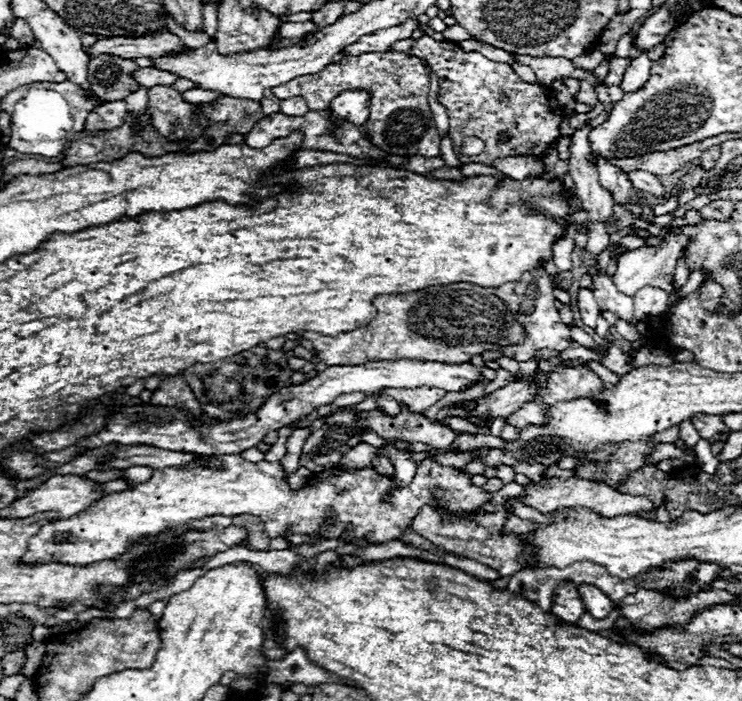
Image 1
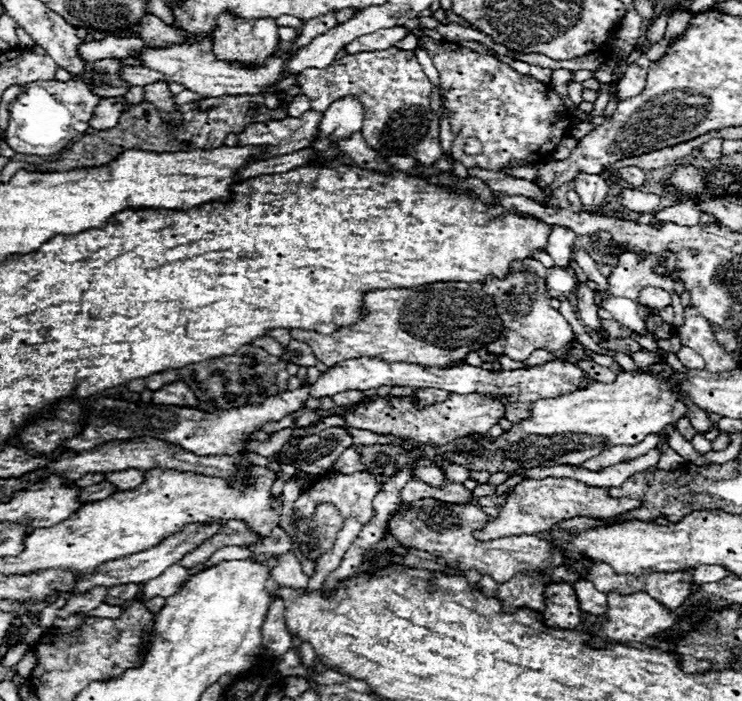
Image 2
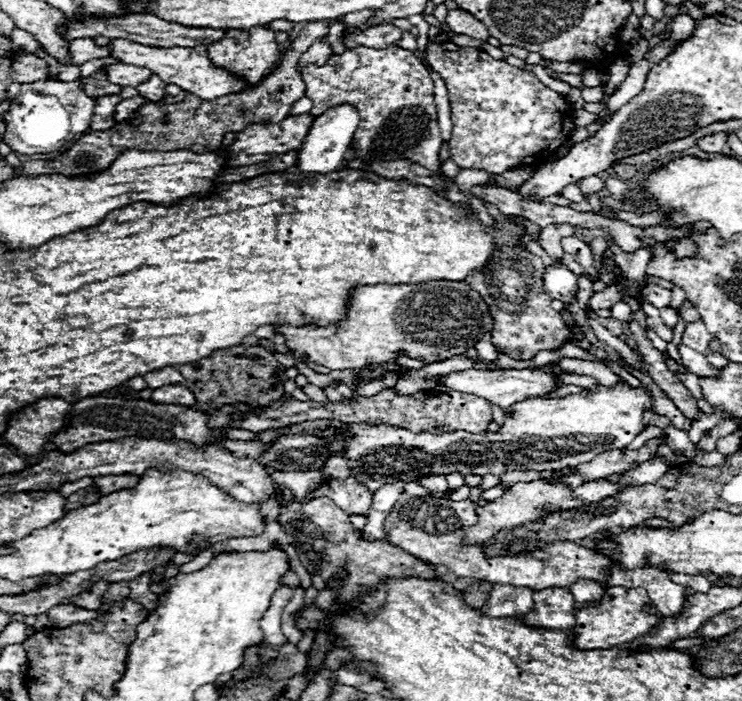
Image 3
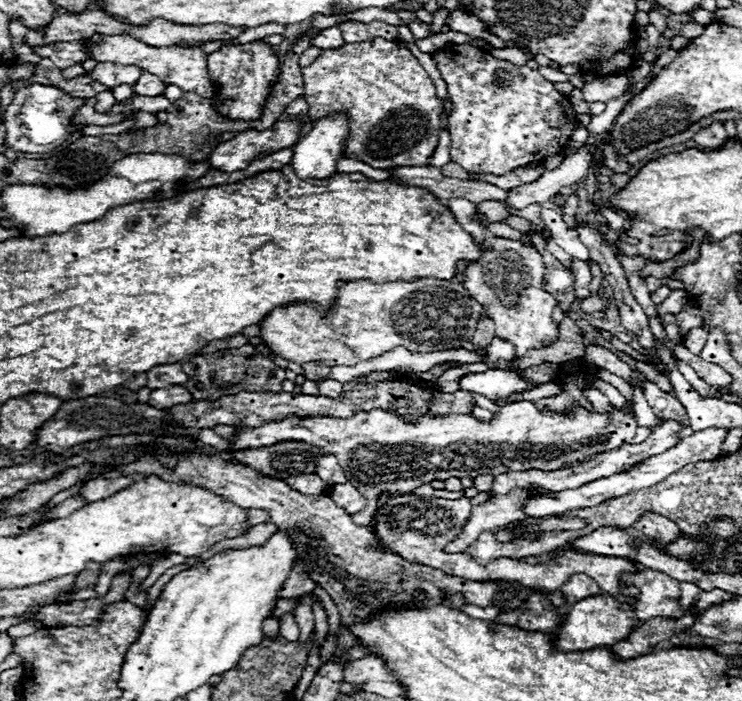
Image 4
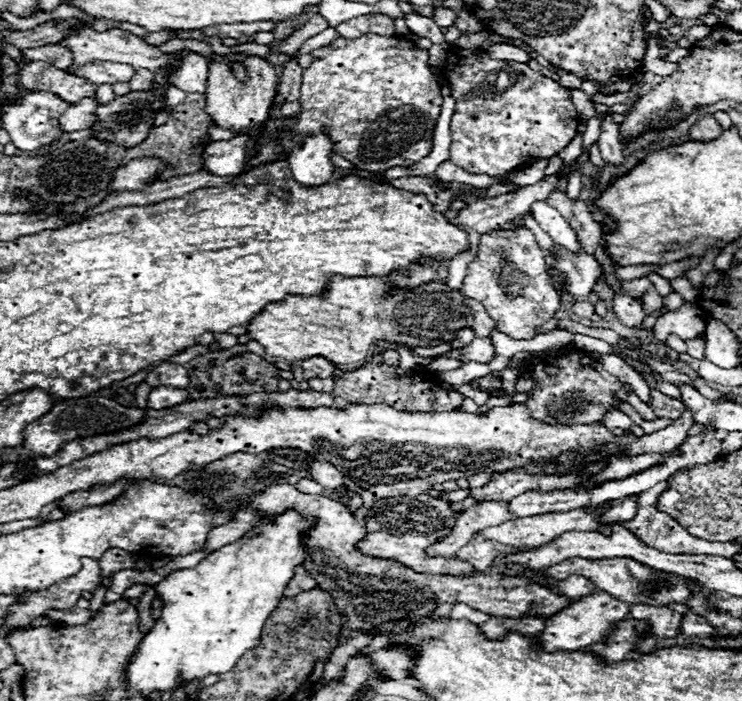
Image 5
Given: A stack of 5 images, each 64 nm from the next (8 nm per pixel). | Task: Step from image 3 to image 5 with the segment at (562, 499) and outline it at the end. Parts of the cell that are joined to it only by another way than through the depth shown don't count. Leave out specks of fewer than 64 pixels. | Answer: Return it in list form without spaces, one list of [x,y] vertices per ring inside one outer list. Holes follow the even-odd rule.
[[[478,502],[474,506],[470,506],[466,512],[462,512],[456,518],[456,524],[452,528],[452,532],[440,540],[430,544],[426,550],[428,556],[452,556],[456,554],[456,550],[460,550],[462,546],[466,546],[476,530],[488,528],[488,526],[498,526],[506,520],[512,520],[514,516],[508,514],[506,510],[506,502]]]

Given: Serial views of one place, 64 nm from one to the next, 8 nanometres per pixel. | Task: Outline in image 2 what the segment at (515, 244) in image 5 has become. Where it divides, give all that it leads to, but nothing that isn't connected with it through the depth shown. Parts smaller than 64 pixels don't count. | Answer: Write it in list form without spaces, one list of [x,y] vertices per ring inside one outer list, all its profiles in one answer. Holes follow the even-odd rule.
[[[534,258],[514,260],[510,264],[510,274],[502,280],[488,276],[482,282],[482,292],[492,296],[504,328],[500,338],[496,338],[488,346],[492,354],[504,354],[516,362],[524,362],[530,358],[534,350],[554,352],[574,340],[574,334],[564,316],[550,306],[552,298],[546,292],[546,268],[538,260]]]

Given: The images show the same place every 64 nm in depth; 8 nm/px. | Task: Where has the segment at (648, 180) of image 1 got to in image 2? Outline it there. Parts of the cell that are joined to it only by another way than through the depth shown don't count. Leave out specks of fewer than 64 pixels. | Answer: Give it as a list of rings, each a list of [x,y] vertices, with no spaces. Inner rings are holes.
[[[636,166],[620,168],[618,174],[620,174],[620,178],[622,178],[624,182],[628,182],[628,184],[632,184],[632,186],[636,186],[636,188],[638,188],[640,184],[644,184],[644,180],[646,180],[644,170],[640,170],[640,168],[636,168]]]

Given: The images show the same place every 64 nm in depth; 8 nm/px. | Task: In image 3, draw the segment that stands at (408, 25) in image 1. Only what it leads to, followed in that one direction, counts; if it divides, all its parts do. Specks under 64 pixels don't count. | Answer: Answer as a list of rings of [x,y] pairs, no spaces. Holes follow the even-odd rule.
[[[380,24],[372,26],[368,30],[356,30],[354,34],[344,36],[346,48],[354,46],[370,46],[370,48],[380,48],[388,44],[396,44],[402,38],[402,30],[392,26],[392,24]]]

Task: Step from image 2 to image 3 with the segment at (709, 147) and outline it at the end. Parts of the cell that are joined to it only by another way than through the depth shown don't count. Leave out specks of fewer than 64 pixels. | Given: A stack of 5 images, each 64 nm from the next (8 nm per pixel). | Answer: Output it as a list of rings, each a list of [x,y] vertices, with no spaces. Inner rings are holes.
[[[716,132],[712,136],[702,136],[698,140],[698,146],[708,152],[708,154],[718,154],[718,152],[726,152],[726,134],[724,132]]]

